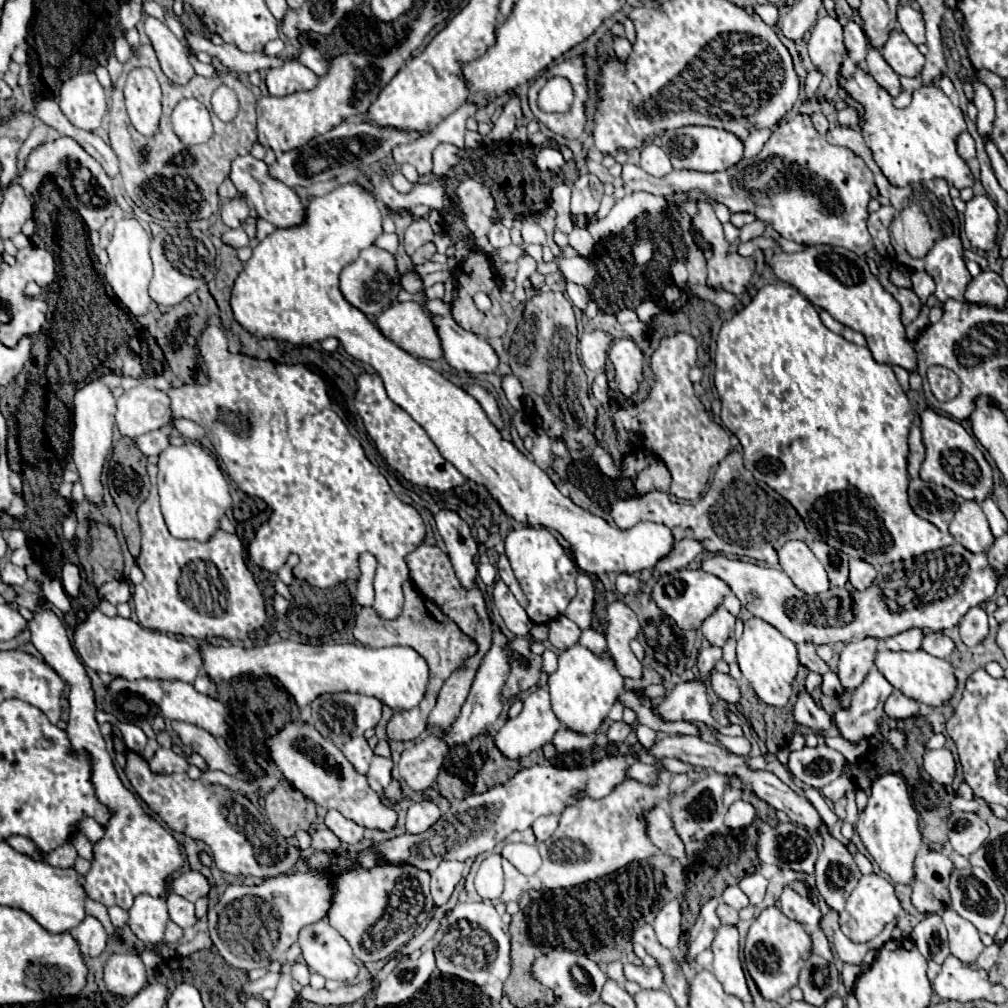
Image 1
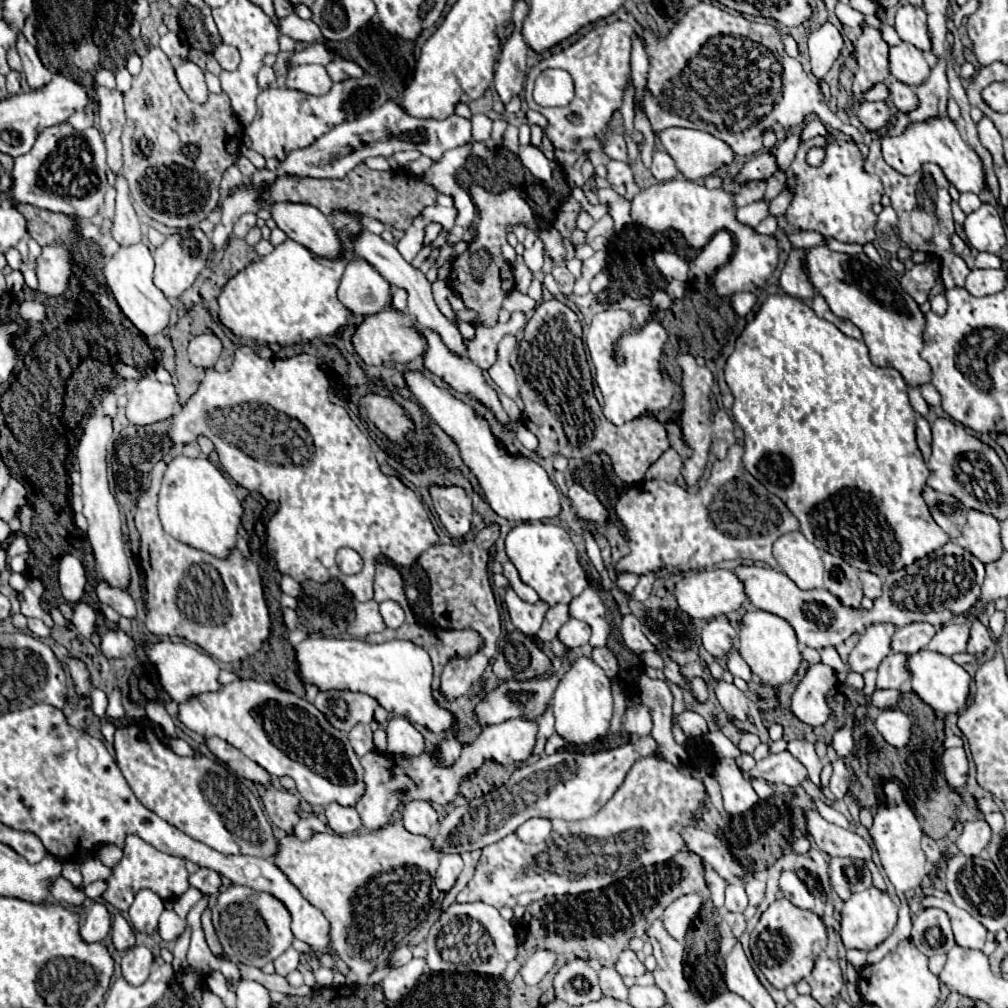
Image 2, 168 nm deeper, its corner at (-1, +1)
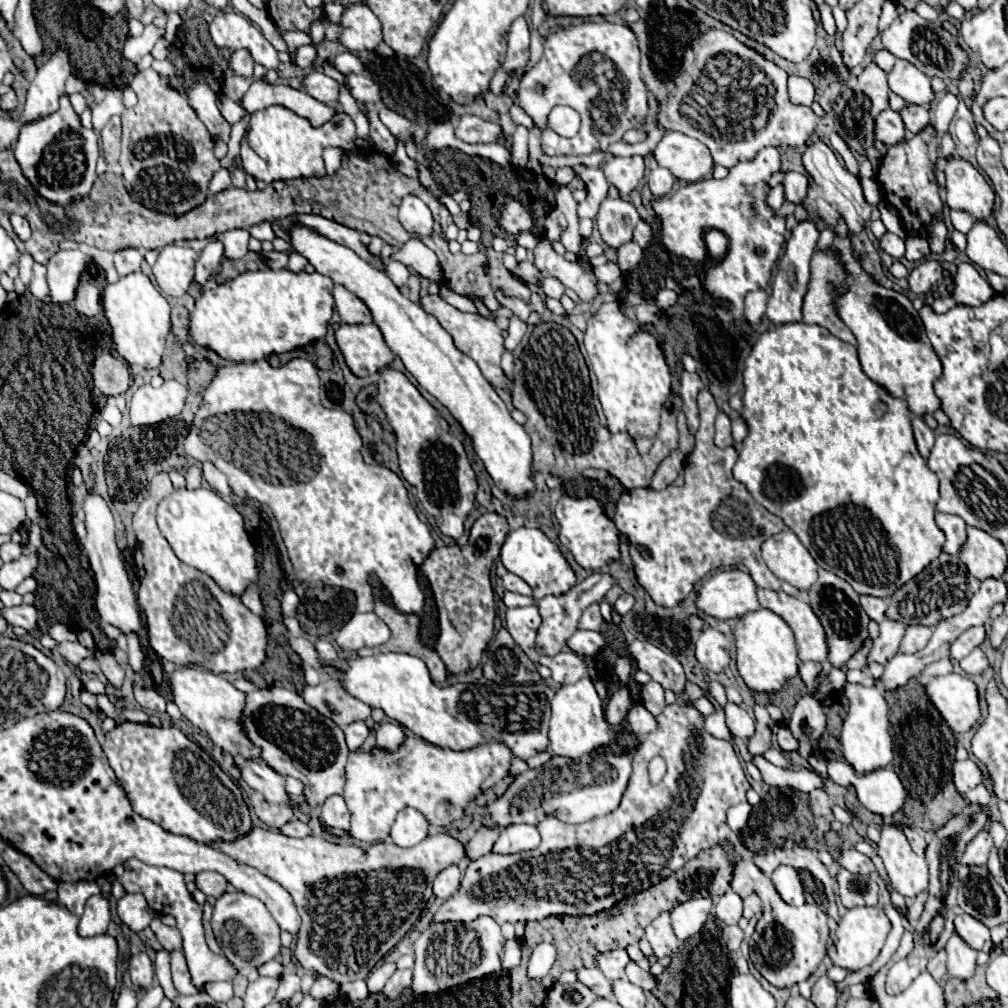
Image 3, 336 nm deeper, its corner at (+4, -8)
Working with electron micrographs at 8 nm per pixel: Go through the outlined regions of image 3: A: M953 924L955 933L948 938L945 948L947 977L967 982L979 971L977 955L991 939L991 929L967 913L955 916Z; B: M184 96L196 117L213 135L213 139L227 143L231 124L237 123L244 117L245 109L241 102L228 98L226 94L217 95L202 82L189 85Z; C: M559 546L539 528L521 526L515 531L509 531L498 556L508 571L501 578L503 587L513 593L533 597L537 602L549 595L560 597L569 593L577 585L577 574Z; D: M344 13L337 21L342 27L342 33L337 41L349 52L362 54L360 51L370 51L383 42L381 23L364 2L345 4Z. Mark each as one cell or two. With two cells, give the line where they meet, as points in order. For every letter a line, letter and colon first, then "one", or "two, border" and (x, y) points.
A: two, border (955, 931), (966, 943), (977, 953)
B: two, border (218, 95), (215, 100), (217, 109), (230, 124)
C: two, border (508, 572), (513, 572), (519, 576), (531, 588), (533, 596)
D: one

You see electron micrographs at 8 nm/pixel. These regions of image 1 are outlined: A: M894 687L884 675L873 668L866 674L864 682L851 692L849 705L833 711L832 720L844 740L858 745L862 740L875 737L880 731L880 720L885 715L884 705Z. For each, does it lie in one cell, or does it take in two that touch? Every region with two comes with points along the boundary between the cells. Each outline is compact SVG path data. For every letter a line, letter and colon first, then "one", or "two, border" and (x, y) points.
A: one

